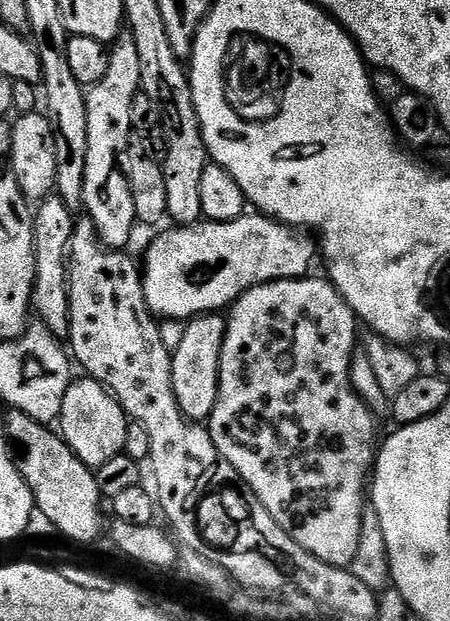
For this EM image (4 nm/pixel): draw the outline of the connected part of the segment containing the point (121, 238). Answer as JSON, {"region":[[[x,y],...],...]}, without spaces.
{"region":[[[130,37],[120,38],[110,48],[110,53],[109,73],[105,73],[105,77],[101,77],[101,81],[94,83],[87,91],[89,153],[85,156],[83,206],[86,214],[95,222],[103,244],[112,249],[123,249],[128,246],[126,243],[137,228],[133,193],[129,193],[129,181],[121,160],[133,139],[131,110],[135,95],[141,90],[141,61],[137,57],[137,45]]]}

